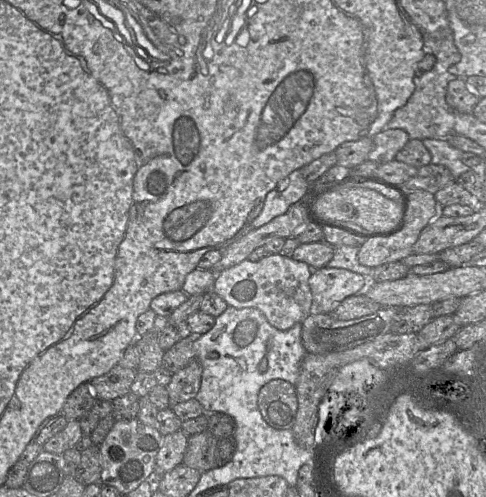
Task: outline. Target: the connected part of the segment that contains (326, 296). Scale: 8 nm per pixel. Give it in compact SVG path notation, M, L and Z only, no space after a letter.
M317 268L309 278L313 302L321 313L332 312L346 297L357 294L365 285L363 275L343 268Z

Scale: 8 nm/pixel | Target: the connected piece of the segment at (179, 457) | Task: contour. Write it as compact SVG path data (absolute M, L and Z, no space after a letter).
M182 430L162 437L162 446L156 456L155 477L183 463L188 438Z

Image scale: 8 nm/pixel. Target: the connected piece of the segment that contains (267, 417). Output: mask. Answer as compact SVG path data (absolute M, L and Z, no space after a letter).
M273 379L262 386L257 403L263 419L271 427L292 429L298 408L295 385L283 379Z

